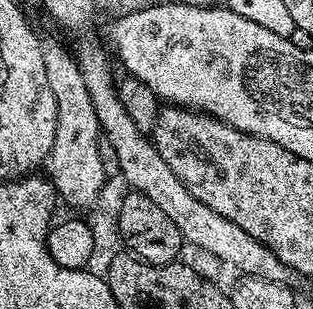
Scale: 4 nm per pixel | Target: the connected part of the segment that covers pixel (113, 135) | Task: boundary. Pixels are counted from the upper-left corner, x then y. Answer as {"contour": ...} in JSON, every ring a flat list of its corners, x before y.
{"contour":[[85,42,75,50,75,59,83,81,87,84,87,92,91,94,91,104,95,104,95,116,101,125,101,133,104,138,111,140,111,145,115,148,115,156,119,159,121,169,120,177,125,178,129,188,138,194,145,194,147,200,153,201,174,222,184,241,211,252,226,267,233,266,242,275,286,283,289,277,288,267,266,245,248,235,234,221,207,208,203,200,195,200,195,196,191,196,188,188,177,179,175,172,171,172,171,164,167,164,167,160,159,156,150,135,139,129,135,120,131,120,127,108,123,108,123,100,117,95,115,77,113,78,114,63,106,47,102,46,97,42]]}

